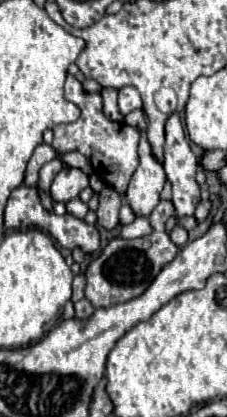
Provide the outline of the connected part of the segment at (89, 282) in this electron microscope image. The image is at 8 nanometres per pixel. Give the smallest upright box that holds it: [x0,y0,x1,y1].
[86,202,178,308]

